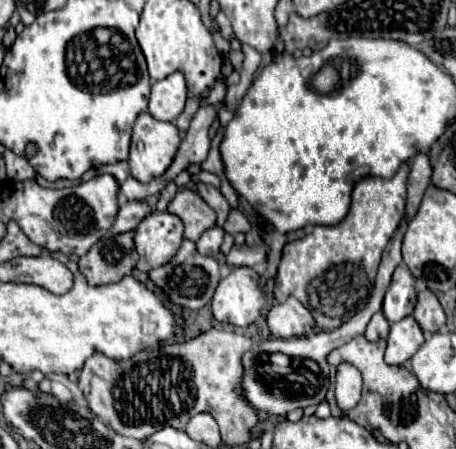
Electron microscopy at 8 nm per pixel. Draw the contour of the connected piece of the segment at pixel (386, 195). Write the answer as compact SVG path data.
M403 163L391 179L361 179L353 187L351 209L341 223L331 227L315 227L303 239L287 243L275 279L275 301L283 303L287 297L299 299L317 319L317 327L327 331L337 329L361 311L373 291L381 253L405 215L407 175L409 165Z

